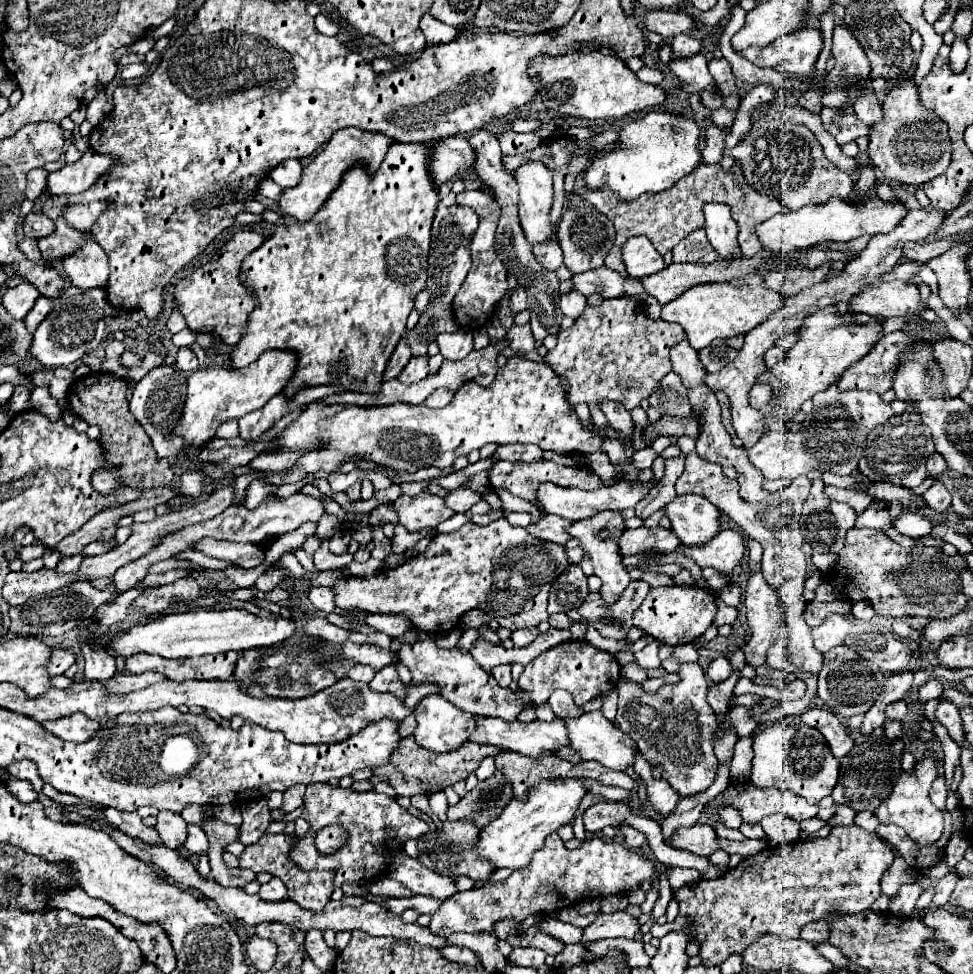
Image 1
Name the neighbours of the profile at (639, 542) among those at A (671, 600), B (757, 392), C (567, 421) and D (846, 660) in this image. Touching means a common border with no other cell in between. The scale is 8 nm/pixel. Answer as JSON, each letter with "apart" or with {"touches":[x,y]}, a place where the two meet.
{"A":"apart","B":"apart","C":"apart","D":"apart"}

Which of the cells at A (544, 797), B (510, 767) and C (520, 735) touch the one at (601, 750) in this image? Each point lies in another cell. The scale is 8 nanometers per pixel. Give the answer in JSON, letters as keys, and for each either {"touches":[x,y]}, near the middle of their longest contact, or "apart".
{"A":"apart","B":{"touches":[603,765]},"C":{"touches":[567,731]}}

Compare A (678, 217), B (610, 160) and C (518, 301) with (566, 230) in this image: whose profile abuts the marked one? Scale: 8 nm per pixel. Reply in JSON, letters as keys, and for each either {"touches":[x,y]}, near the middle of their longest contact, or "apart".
{"A":{"touches":[612,225]},"B":"apart","C":"apart"}

